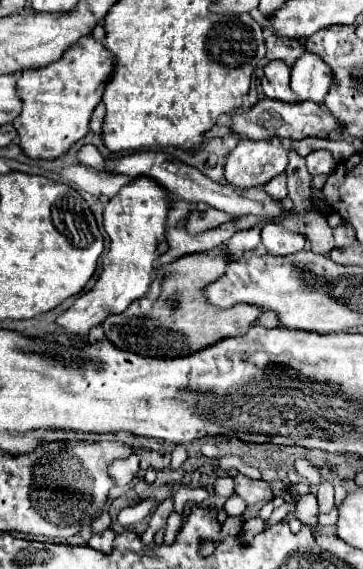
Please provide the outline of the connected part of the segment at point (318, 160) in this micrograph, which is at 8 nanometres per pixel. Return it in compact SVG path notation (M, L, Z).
M315 150L315 152L311 152L311 156L307 156L307 170L313 176L317 176L317 174L329 176L335 170L335 166L337 164L329 150Z

